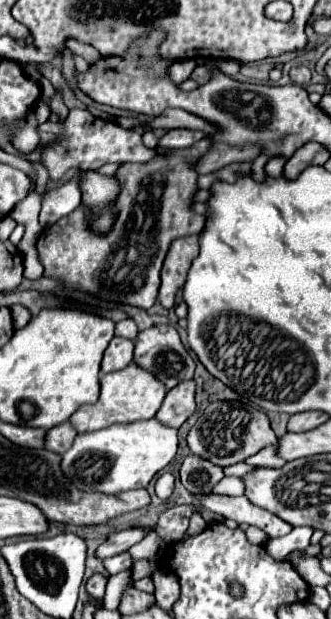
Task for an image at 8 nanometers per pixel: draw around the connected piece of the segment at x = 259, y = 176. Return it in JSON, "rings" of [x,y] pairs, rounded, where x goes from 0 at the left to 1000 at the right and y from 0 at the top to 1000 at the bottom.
{"rings":[[[789,249],[767,258],[761,263],[758,276],[764,278],[764,288],[767,291],[779,294],[798,292],[801,284],[801,275],[798,268],[810,262],[813,254],[801,249]]]}

